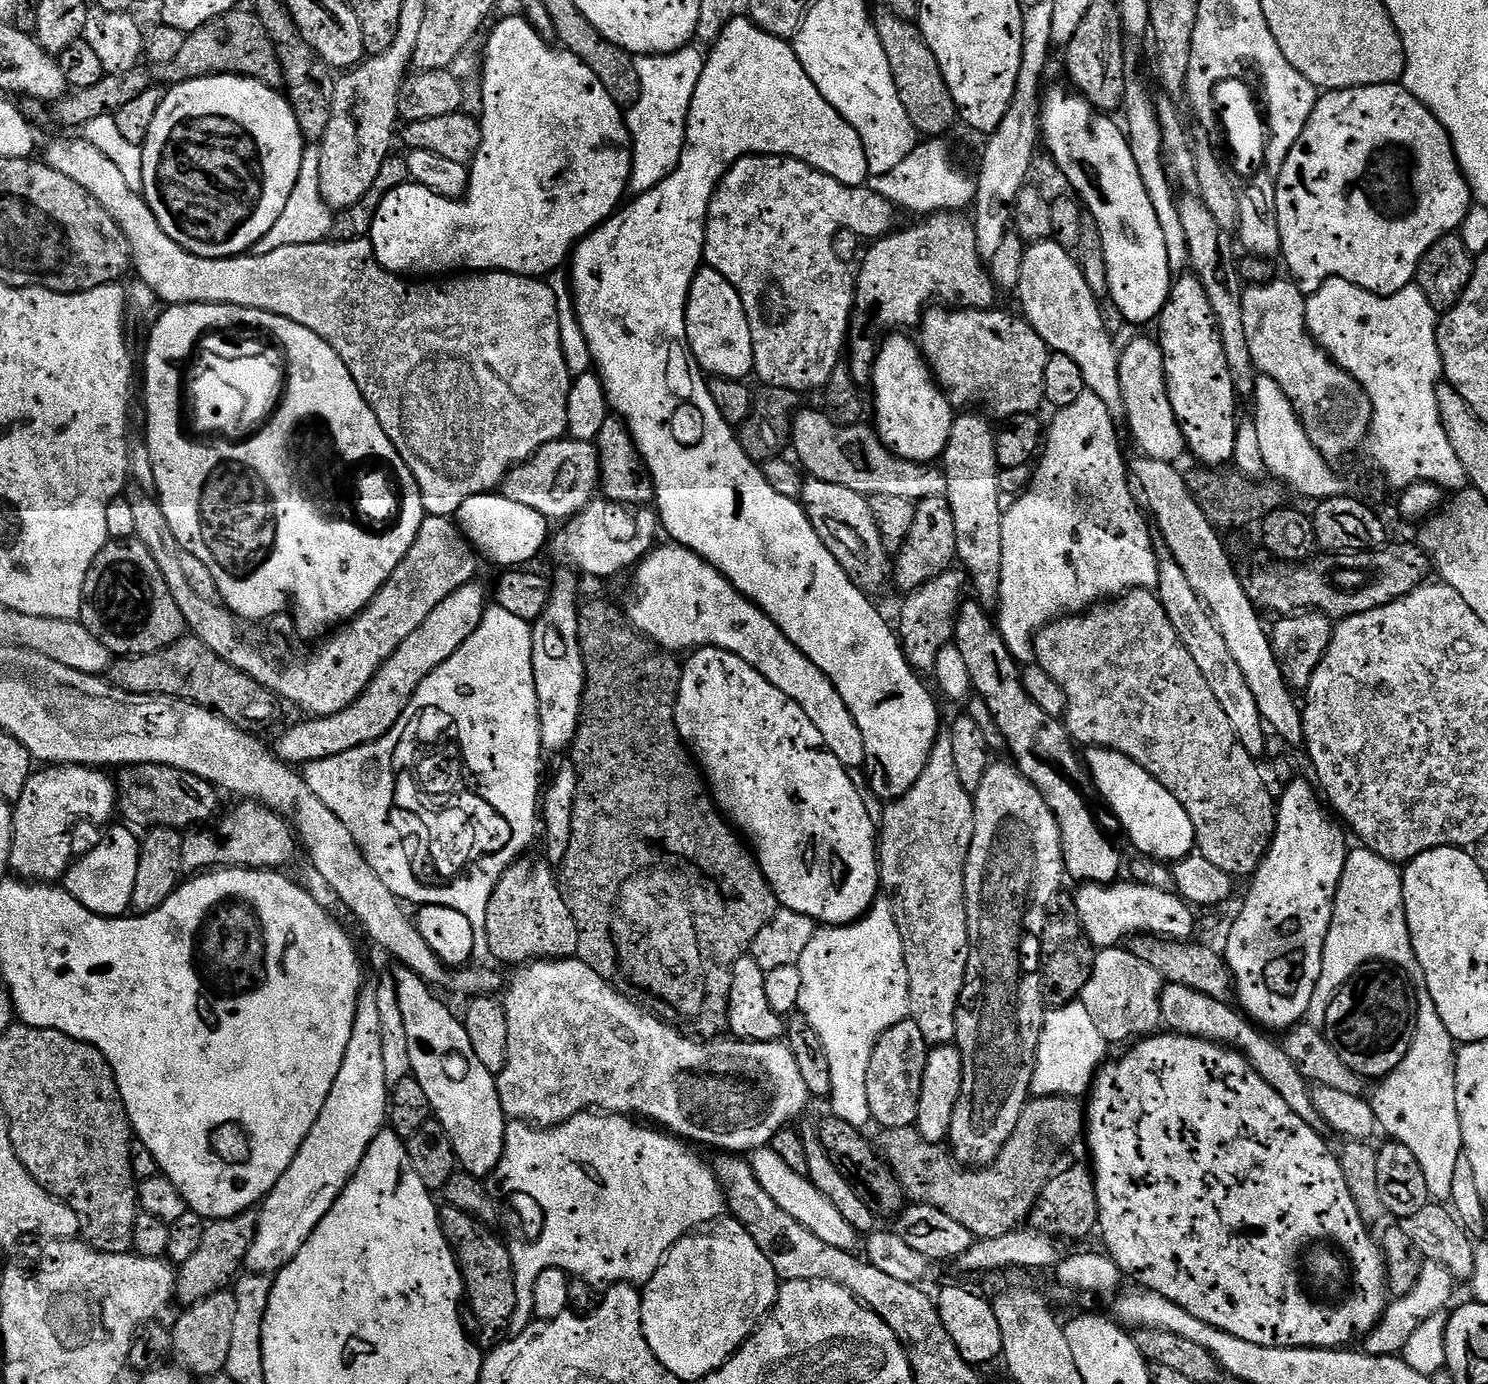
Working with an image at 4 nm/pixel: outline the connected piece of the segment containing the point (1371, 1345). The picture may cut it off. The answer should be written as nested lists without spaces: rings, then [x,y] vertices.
[[[1425,1260],[1422,1266],[1422,1274],[1418,1278],[1414,1290],[1410,1290],[1410,1294],[1393,1299],[1385,1307],[1380,1316],[1380,1321],[1372,1327],[1367,1336],[1363,1337],[1363,1351],[1370,1356],[1400,1354],[1406,1346],[1406,1342],[1413,1337],[1414,1330],[1418,1329],[1422,1322],[1426,1322],[1434,1314],[1443,1312],[1449,1307],[1448,1299],[1452,1296],[1452,1287],[1454,1287],[1454,1281],[1450,1270],[1446,1270],[1446,1266],[1442,1266],[1433,1260]]]

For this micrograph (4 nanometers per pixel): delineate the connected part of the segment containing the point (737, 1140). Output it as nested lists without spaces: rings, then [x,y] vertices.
[[[569,958],[567,960],[534,960],[530,964],[517,967],[516,972],[512,976],[512,981],[507,981],[506,991],[502,996],[502,1003],[504,1006],[504,1013],[506,1014],[506,1034],[508,1035],[508,1045],[506,1046],[506,1066],[502,1066],[502,1070],[496,1076],[496,1089],[498,1090],[498,1098],[502,1102],[502,1110],[504,1111],[505,1117],[512,1122],[523,1122],[530,1124],[538,1128],[553,1128],[556,1124],[566,1122],[570,1118],[577,1116],[579,1112],[586,1112],[589,1110],[599,1110],[604,1114],[615,1114],[617,1116],[627,1116],[641,1118],[645,1116],[648,1121],[653,1125],[659,1126],[661,1129],[667,1130],[673,1137],[679,1138],[684,1142],[691,1142],[693,1145],[696,1144],[709,1144],[712,1148],[720,1148],[716,1150],[723,1150],[728,1154],[751,1154],[758,1148],[769,1147],[773,1143],[772,1139],[787,1126],[791,1120],[796,1120],[804,1112],[804,1107],[810,1103],[810,1097],[806,1090],[806,1082],[802,1079],[802,1074],[798,1071],[798,1061],[794,1058],[794,1054],[788,1049],[787,1043],[781,1042],[780,1040],[771,1040],[770,1042],[754,1042],[753,1040],[738,1040],[735,1038],[717,1038],[707,1042],[697,1042],[693,1037],[683,1033],[678,1028],[673,1028],[671,1023],[665,1022],[657,1013],[649,1010],[647,1007],[641,1006],[636,1003],[635,1000],[628,999],[617,989],[613,988],[612,985],[607,984],[601,976],[594,974],[594,970],[590,970],[590,966],[586,966],[578,958]]]

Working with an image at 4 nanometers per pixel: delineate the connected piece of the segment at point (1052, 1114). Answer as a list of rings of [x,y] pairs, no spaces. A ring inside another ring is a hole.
[[[1038,1096],[1029,1099],[1022,1110],[1022,1118],[1018,1118],[1018,1126],[1014,1134],[1002,1146],[995,1162],[982,1168],[969,1168],[962,1166],[956,1157],[944,1144],[931,1144],[922,1138],[922,1134],[915,1127],[910,1128],[885,1128],[879,1134],[878,1148],[882,1153],[892,1173],[904,1187],[904,1195],[912,1204],[925,1204],[934,1210],[942,1210],[954,1222],[959,1222],[970,1230],[976,1240],[989,1240],[1002,1238],[1002,1234],[1016,1231],[1029,1219],[1036,1200],[1042,1194],[1050,1175],[1048,1169],[1048,1140],[1044,1137],[1044,1124],[1048,1124],[1048,1132],[1056,1140],[1081,1139],[1086,1128],[1086,1108],[1079,1099],[1071,1096]]]

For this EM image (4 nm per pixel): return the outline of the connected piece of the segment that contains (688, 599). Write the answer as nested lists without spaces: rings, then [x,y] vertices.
[[[662,544],[653,547],[635,569],[636,597],[626,607],[628,623],[652,643],[673,654],[711,646],[740,656],[754,666],[766,682],[778,686],[786,698],[798,702],[798,706],[806,710],[806,718],[818,726],[822,742],[844,768],[863,769],[862,732],[830,678],[788,641],[786,634],[778,630],[757,604],[741,596],[714,565],[680,544]]]

